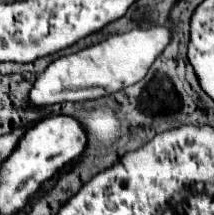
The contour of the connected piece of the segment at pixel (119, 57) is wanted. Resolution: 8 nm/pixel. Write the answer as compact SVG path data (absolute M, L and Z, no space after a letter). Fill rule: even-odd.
M155 25L147 31L133 29L129 33L111 35L87 49L63 55L39 75L29 93L29 99L37 107L47 107L53 103L87 101L117 93L129 85L135 85L147 75L147 69L153 65L159 53L163 53L167 41L171 41L171 25Z

